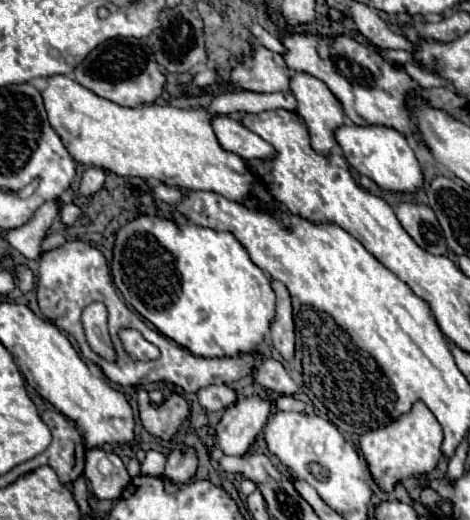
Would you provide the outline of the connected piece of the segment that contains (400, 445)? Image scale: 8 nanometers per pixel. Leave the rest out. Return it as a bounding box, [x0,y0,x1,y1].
[359,402,443,492]

